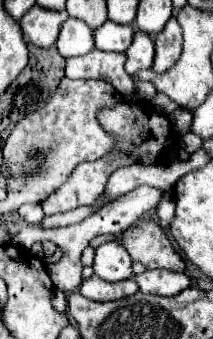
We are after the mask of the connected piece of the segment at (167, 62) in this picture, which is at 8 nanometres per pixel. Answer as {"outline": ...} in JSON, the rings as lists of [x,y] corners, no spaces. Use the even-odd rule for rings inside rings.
{"outline":[[[174,18],[168,20],[164,30],[160,34],[156,34],[154,42],[156,42],[156,56],[154,56],[152,70],[160,74],[160,72],[166,72],[168,68],[172,68],[176,64],[176,60],[180,58],[180,54],[182,54],[180,24]]]}

